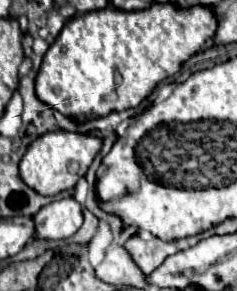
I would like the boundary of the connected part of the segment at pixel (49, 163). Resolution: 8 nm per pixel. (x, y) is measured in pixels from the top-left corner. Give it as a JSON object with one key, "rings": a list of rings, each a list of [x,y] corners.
{"rings":[[[50,131],[38,137],[20,161],[22,179],[42,195],[56,195],[66,189],[74,189],[80,177],[86,175],[92,159],[100,153],[102,139],[92,133],[74,133],[74,131]]]}

